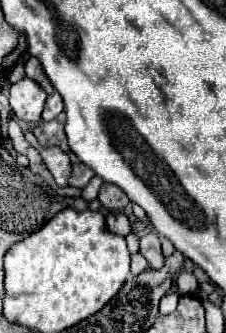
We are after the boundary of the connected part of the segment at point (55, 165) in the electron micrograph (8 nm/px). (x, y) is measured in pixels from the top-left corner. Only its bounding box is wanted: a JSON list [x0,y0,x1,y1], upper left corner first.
[25,130,71,186]

